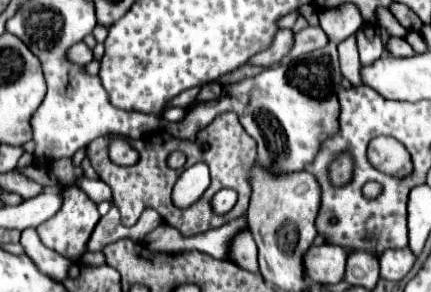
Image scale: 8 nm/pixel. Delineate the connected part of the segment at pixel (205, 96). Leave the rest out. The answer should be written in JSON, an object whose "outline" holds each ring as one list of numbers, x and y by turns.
{"outline":[[206,84,206,86,200,90,200,94,196,96,196,100,194,100,194,104,192,104,192,106,196,106,198,102,202,104,202,102,216,100,216,98,220,96,220,92,222,92,222,86,218,86,218,84]]}

